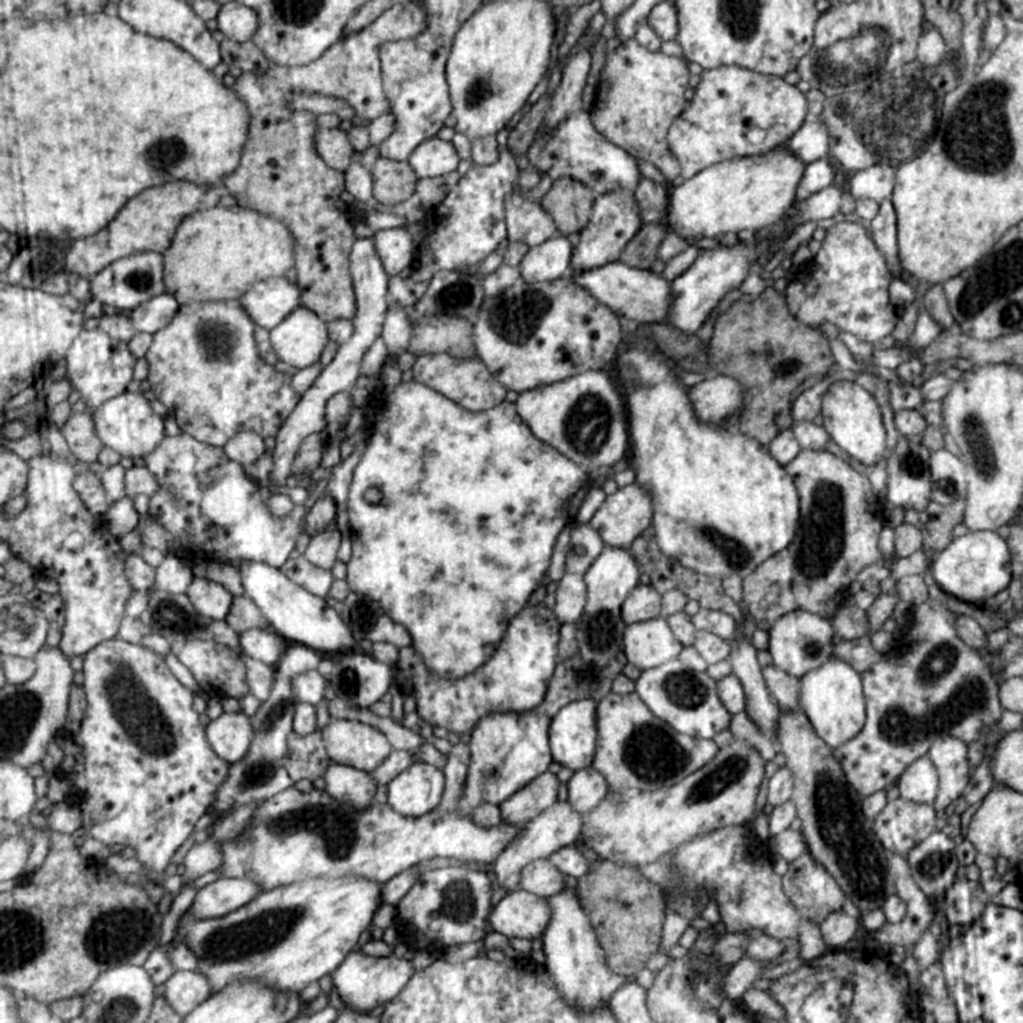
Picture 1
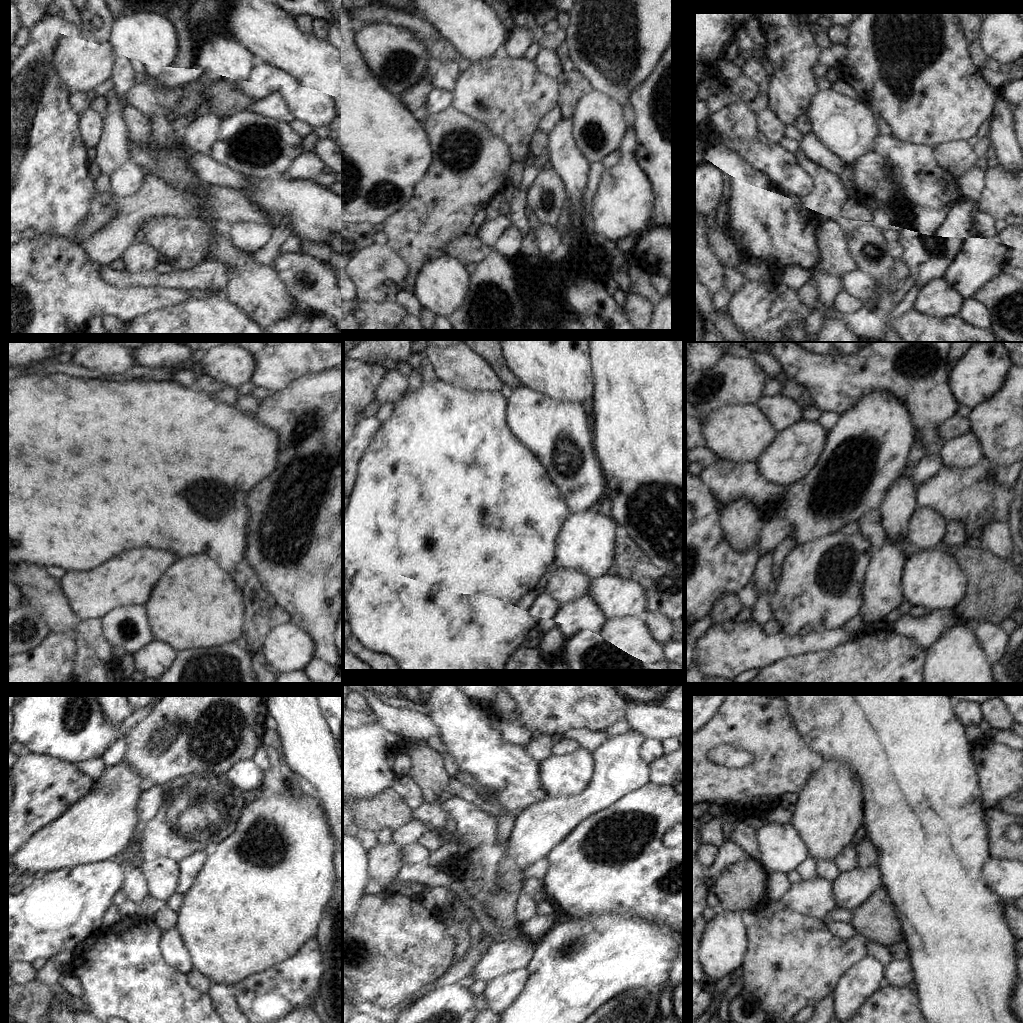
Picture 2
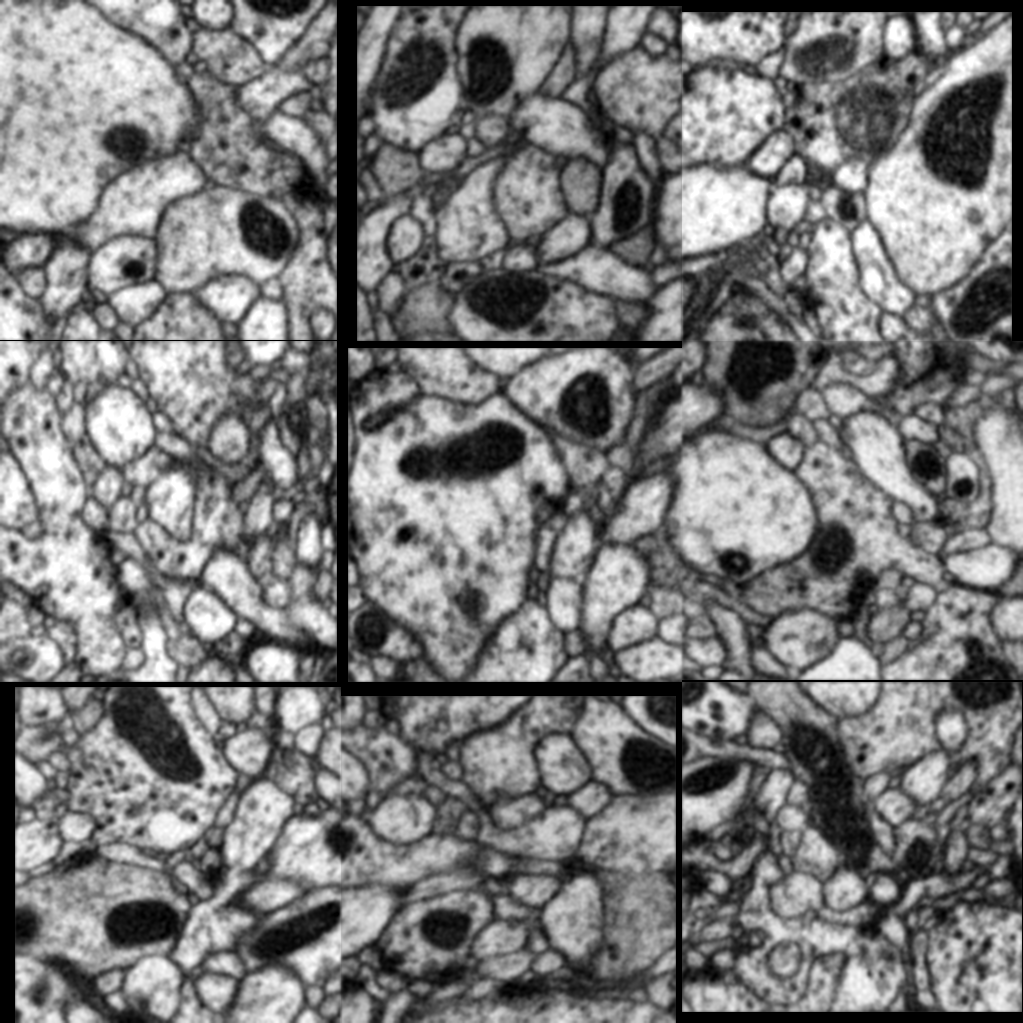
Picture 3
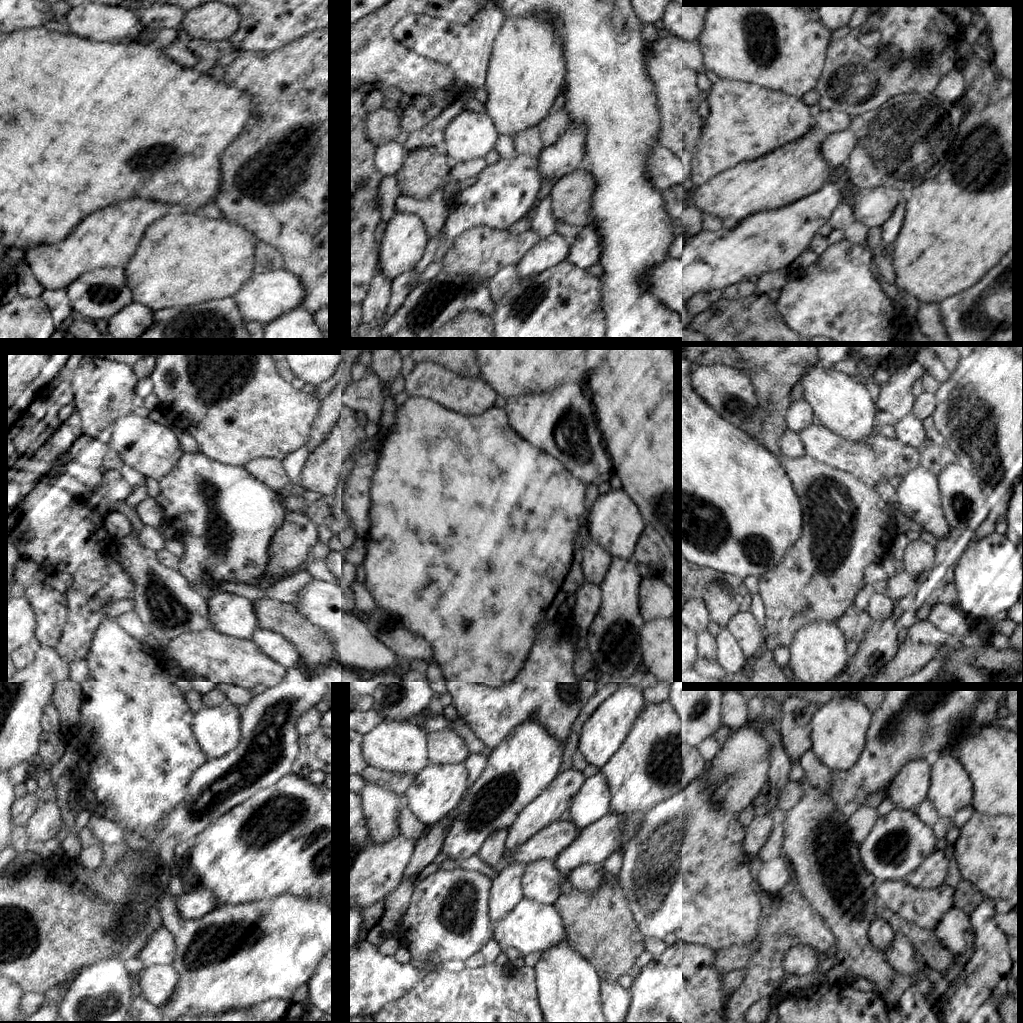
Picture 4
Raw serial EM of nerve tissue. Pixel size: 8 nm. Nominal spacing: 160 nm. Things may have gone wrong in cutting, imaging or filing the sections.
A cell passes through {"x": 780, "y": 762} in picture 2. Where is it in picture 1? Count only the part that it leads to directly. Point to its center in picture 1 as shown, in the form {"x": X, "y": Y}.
{"x": 282, "y": 174}

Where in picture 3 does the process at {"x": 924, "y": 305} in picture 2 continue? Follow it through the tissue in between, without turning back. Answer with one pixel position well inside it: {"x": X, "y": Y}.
{"x": 212, "y": 620}

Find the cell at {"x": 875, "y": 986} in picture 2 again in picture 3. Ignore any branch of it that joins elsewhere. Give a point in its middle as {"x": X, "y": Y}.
{"x": 569, "y": 237}

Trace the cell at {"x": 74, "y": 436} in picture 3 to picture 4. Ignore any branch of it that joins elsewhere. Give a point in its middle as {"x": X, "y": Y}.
{"x": 88, "y": 451}

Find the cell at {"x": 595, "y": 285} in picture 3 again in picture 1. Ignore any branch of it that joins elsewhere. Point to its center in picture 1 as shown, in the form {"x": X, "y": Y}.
{"x": 641, "y": 295}

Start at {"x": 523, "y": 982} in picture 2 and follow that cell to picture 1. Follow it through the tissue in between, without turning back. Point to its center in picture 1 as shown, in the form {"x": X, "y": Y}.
{"x": 188, "y": 991}

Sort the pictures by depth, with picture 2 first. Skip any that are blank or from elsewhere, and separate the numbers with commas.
2, 4, 1, 3

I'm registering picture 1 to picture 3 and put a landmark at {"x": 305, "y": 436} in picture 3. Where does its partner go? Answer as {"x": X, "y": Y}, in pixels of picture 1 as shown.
{"x": 320, "y": 439}

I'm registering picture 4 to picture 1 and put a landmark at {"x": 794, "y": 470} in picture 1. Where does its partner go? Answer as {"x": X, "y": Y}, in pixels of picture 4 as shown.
{"x": 794, "y": 468}

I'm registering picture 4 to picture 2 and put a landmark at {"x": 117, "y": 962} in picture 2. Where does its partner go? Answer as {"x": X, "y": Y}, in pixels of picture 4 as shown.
{"x": 828, "y": 288}

